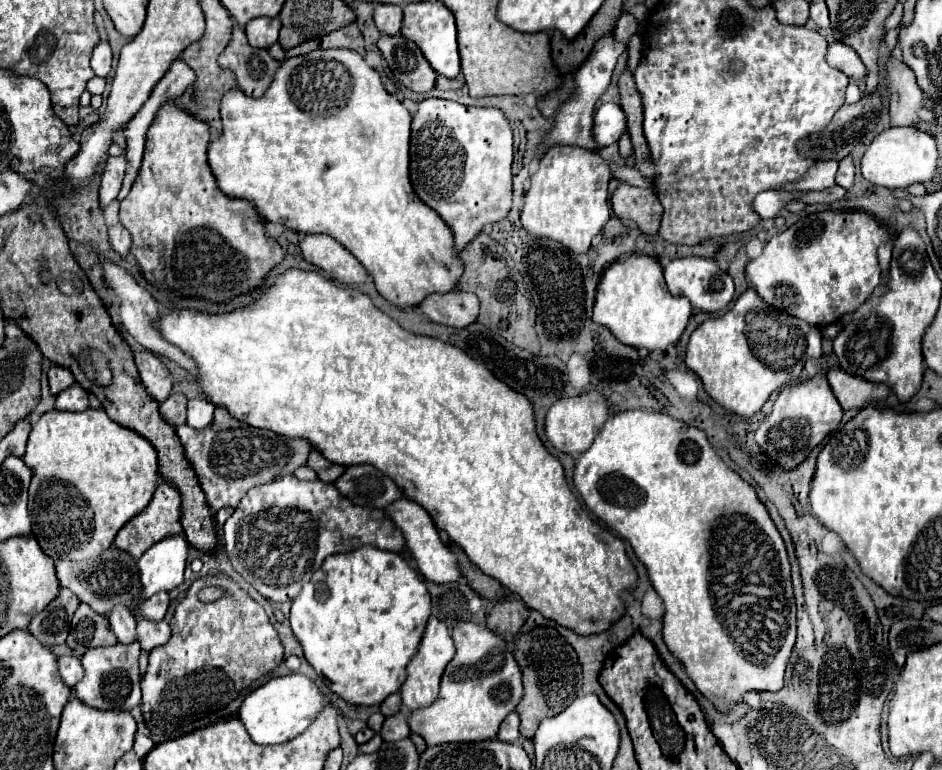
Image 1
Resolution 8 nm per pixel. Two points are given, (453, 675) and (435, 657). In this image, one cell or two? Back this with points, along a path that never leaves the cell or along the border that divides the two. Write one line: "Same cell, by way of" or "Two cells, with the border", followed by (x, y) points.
Two cells, with the border (408, 716), (416, 710), (431, 706), (437, 700), (444, 670), (455, 656), (454, 641), (450, 636), (449, 629)

